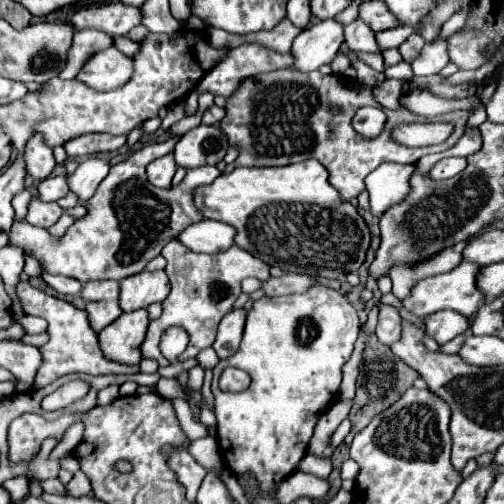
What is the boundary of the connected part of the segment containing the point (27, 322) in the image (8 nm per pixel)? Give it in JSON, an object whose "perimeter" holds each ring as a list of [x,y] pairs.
{"perimeter":[[[25,315],[18,320],[18,323],[23,326],[27,334],[40,334],[45,332],[47,328],[47,322],[41,317]]]}

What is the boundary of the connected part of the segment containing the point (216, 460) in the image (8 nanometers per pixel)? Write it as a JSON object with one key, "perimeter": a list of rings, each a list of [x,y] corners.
{"perimeter":[[[207,436],[201,440],[193,440],[189,446],[189,454],[197,458],[199,464],[203,464],[207,470],[215,470],[221,476],[221,456],[217,452],[217,440]]]}

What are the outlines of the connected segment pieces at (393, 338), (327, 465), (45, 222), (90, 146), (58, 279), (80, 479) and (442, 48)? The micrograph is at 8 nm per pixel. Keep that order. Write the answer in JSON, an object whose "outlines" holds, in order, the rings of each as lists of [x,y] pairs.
{"outlines":[[[[379,302],[379,308],[381,308],[381,312],[379,312],[379,322],[377,322],[375,334],[377,334],[379,342],[391,346],[393,342],[397,342],[401,338],[401,322],[403,320],[401,320],[399,312],[391,306],[385,306]]],[[[305,454],[303,462],[299,462],[299,470],[313,474],[317,478],[329,478],[331,474],[331,460],[315,454]]],[[[31,200],[29,202],[29,212],[27,212],[27,222],[33,226],[41,226],[41,228],[51,228],[59,216],[63,214],[63,208],[55,202],[41,202],[41,200]]],[[[85,134],[75,140],[69,140],[65,150],[69,158],[81,158],[81,156],[93,156],[93,154],[105,154],[105,152],[117,152],[125,146],[127,136],[111,136],[111,134]]],[[[43,274],[43,280],[53,286],[59,294],[79,294],[83,284],[79,280],[67,278],[67,276],[53,276],[53,274]]],[[[75,472],[71,482],[65,484],[65,492],[71,494],[71,496],[83,496],[83,494],[89,494],[91,492],[91,484],[89,484],[89,478],[83,474],[83,472]]],[[[435,38],[433,42],[429,42],[421,50],[419,58],[413,62],[413,74],[415,76],[437,74],[447,62],[449,62],[449,56],[447,56],[447,40]]]]}

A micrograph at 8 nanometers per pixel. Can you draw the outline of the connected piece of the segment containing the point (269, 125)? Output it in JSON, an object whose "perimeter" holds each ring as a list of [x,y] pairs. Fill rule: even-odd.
{"perimeter":[[[275,70],[269,74],[259,74],[257,78],[249,78],[241,84],[241,88],[227,98],[227,114],[221,120],[221,128],[239,150],[239,158],[225,168],[225,174],[235,170],[237,166],[285,166],[303,162],[307,158],[317,158],[329,170],[329,182],[341,192],[345,200],[359,196],[365,190],[365,176],[373,172],[383,162],[399,162],[411,164],[417,162],[423,154],[443,152],[451,148],[463,134],[463,126],[467,122],[469,112],[457,110],[453,114],[445,114],[441,118],[423,118],[413,116],[407,108],[387,110],[379,106],[371,90],[357,92],[349,80],[337,74],[321,74],[321,72],[293,72],[293,70]],[[331,106],[339,106],[337,112],[331,112]],[[361,106],[377,106],[387,114],[387,124],[381,136],[375,140],[363,140],[351,126],[353,114]],[[407,122],[453,122],[455,132],[445,140],[445,144],[437,146],[419,146],[409,148],[393,142],[391,132],[397,124]]]}

